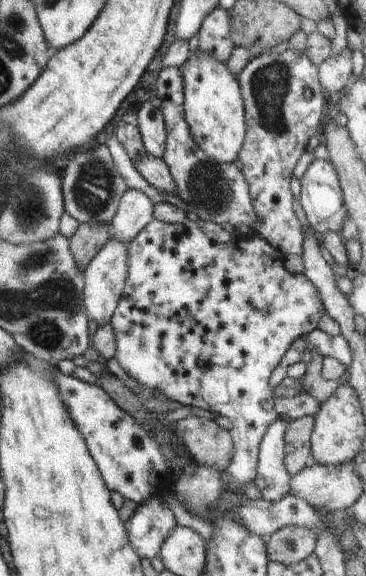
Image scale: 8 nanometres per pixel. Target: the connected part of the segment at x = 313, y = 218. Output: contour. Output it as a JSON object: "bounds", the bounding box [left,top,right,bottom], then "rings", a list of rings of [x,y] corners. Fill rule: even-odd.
{"bounds":[298,158,350,236],"rings":[[[315,158],[300,179],[300,183],[301,192],[298,199],[312,231],[319,236],[329,231],[341,233],[344,221],[350,218],[350,215],[335,166],[329,160]]]}

